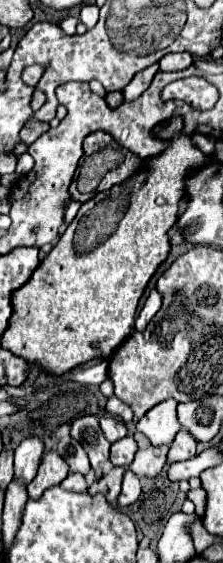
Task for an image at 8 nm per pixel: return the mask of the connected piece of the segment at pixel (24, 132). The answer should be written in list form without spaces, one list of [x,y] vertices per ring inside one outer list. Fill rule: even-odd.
[[[29,121],[25,123],[25,127],[21,129],[21,141],[25,145],[35,143],[45,131],[49,131],[49,123],[41,123],[41,121]]]

